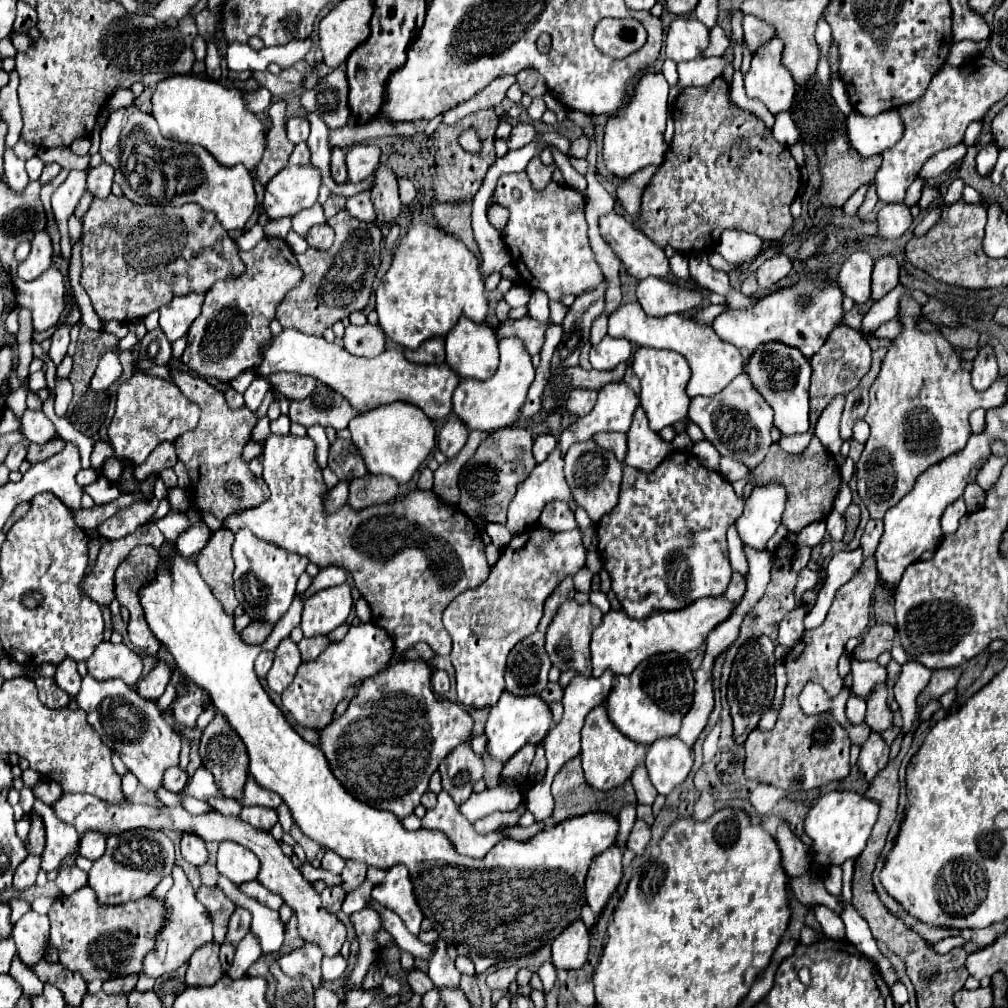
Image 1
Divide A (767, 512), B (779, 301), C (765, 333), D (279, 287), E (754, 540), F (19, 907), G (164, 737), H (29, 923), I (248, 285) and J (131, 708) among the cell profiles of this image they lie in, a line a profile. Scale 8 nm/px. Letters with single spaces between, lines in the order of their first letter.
A E
B C
D I
F
G J
H

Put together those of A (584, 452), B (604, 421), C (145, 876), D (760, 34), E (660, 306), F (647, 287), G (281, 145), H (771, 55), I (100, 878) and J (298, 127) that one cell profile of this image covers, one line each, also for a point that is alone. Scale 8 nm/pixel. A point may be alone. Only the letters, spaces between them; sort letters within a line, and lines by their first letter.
A
B
C I
D
E F
G
H
J

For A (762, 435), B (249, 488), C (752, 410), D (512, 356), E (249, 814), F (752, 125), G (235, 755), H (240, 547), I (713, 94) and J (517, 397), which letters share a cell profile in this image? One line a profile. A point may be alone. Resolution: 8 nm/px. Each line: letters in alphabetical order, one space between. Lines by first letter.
A C
B
D J
E
F I
G
H

